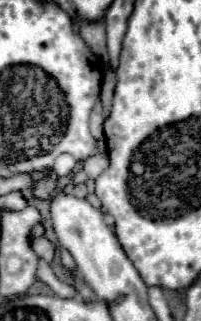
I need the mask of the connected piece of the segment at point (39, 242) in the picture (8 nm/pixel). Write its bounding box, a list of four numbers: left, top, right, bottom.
[33,237,53,261]

